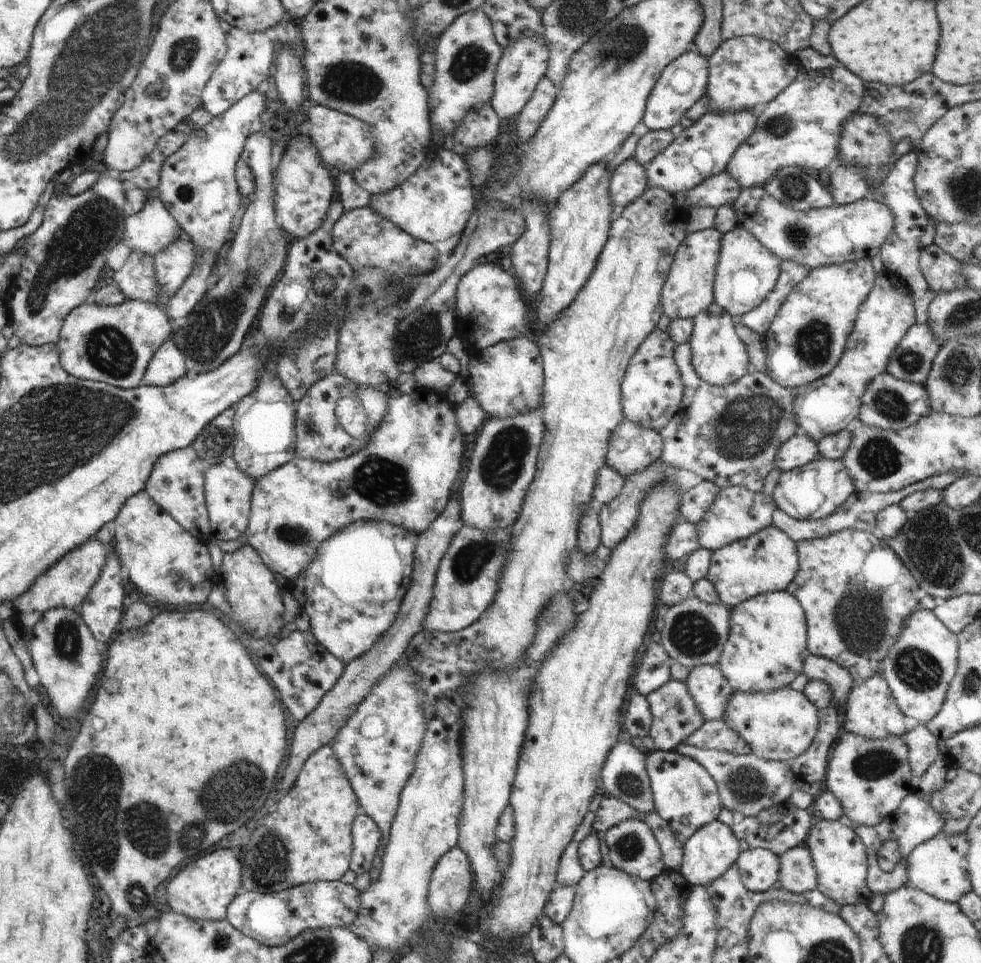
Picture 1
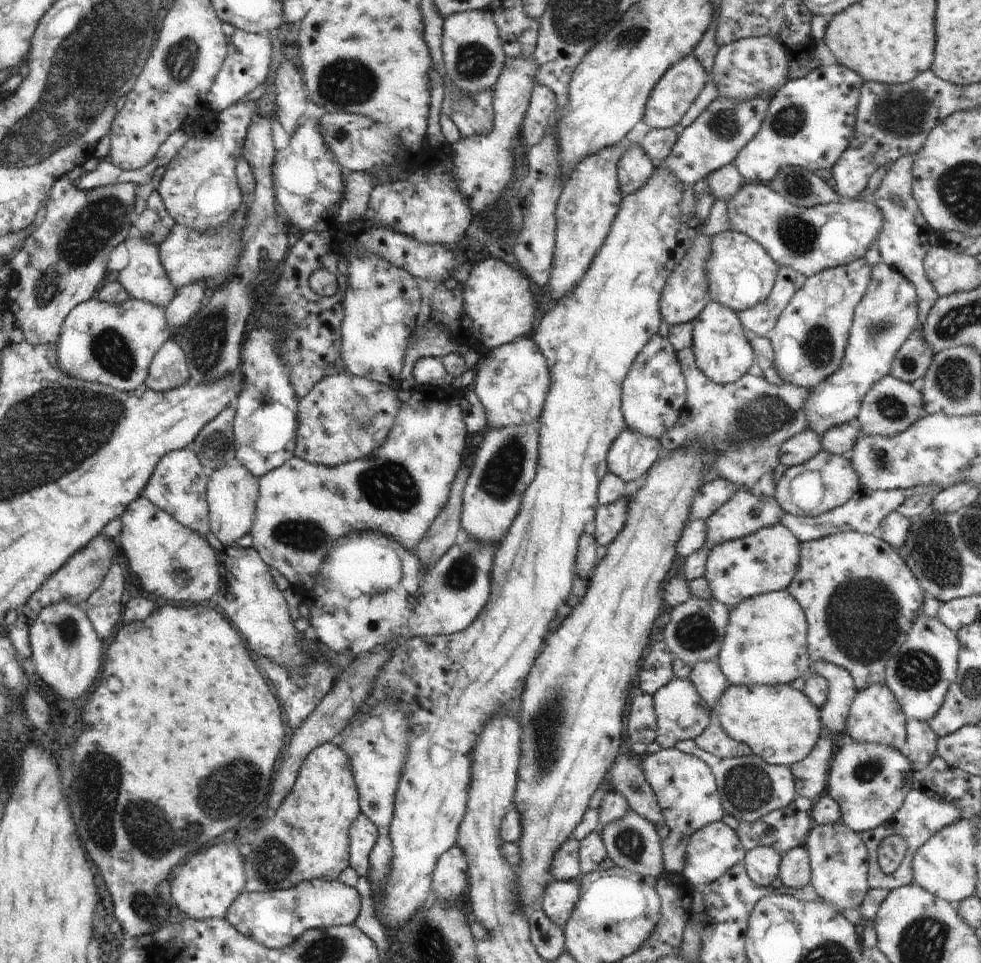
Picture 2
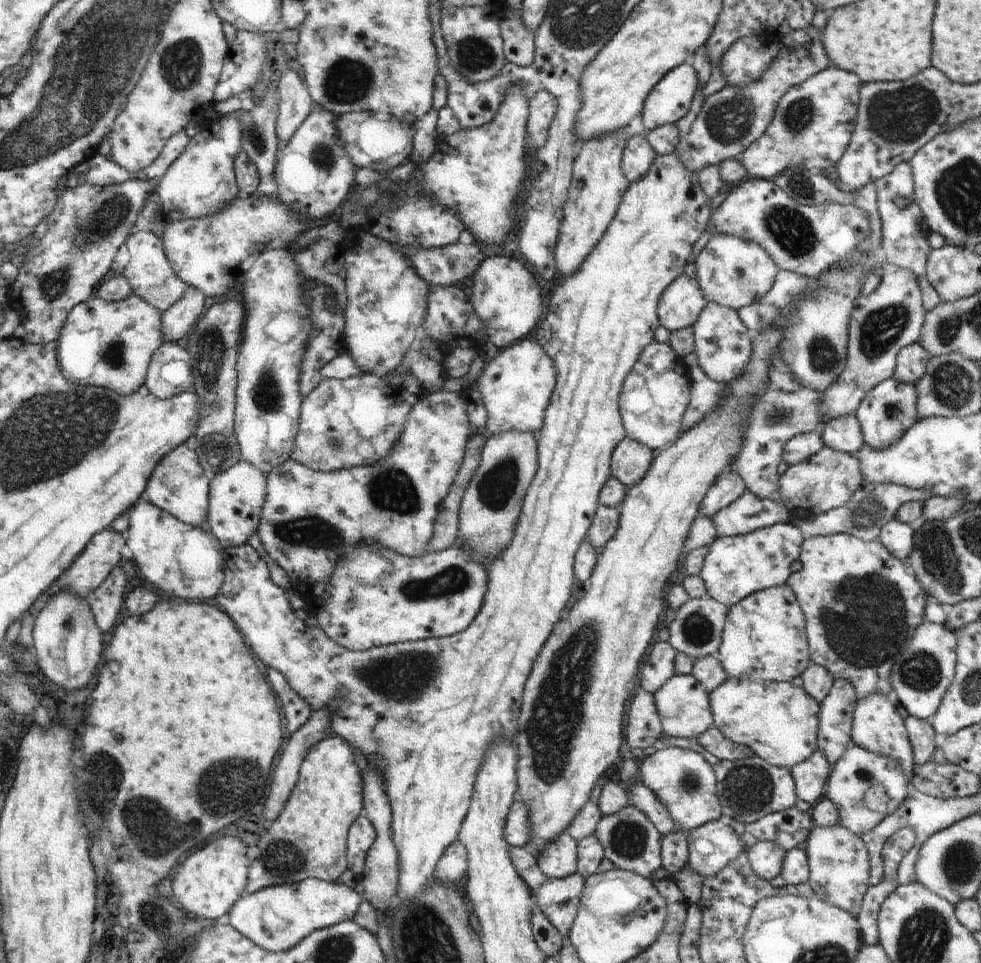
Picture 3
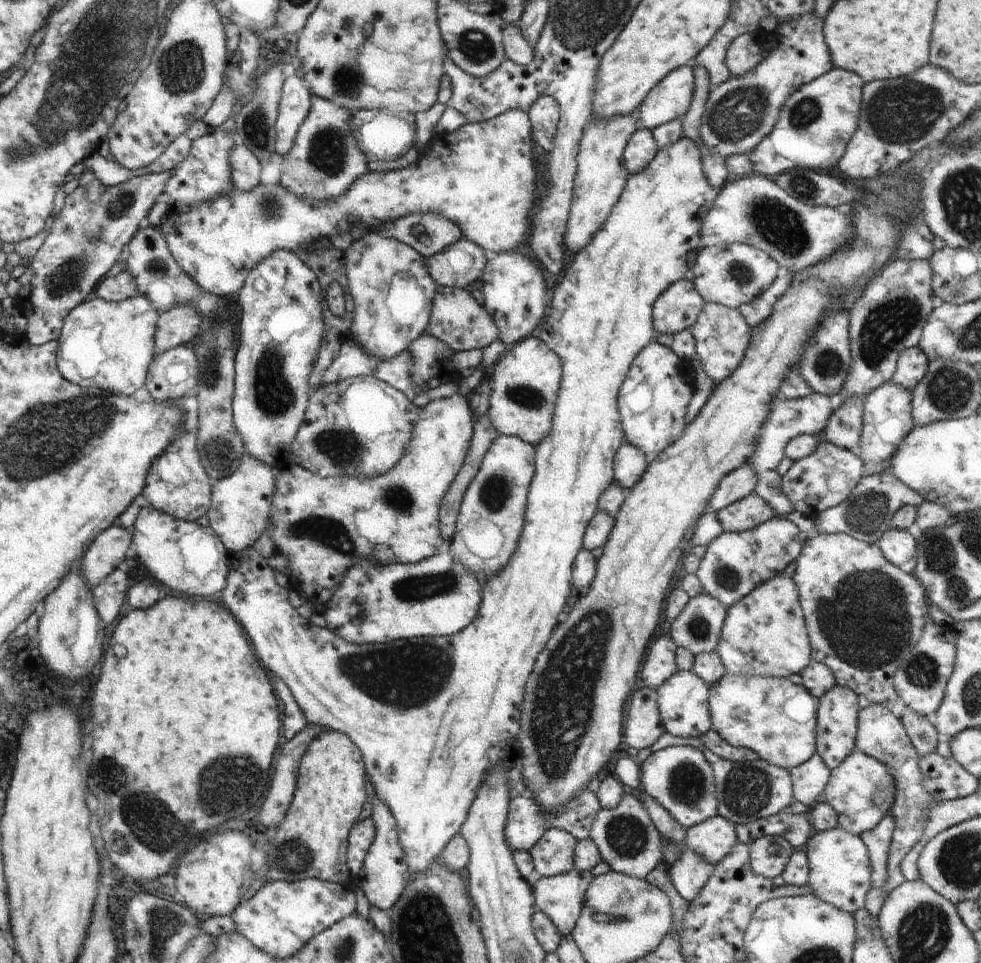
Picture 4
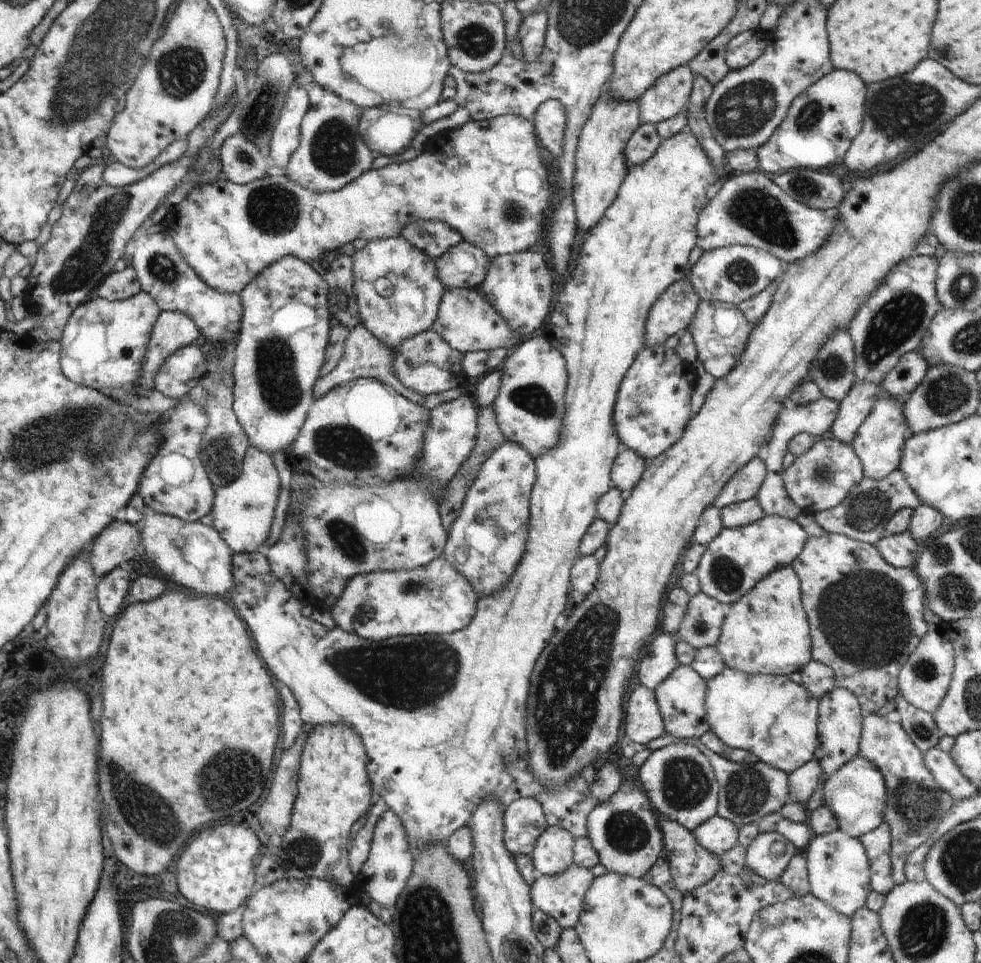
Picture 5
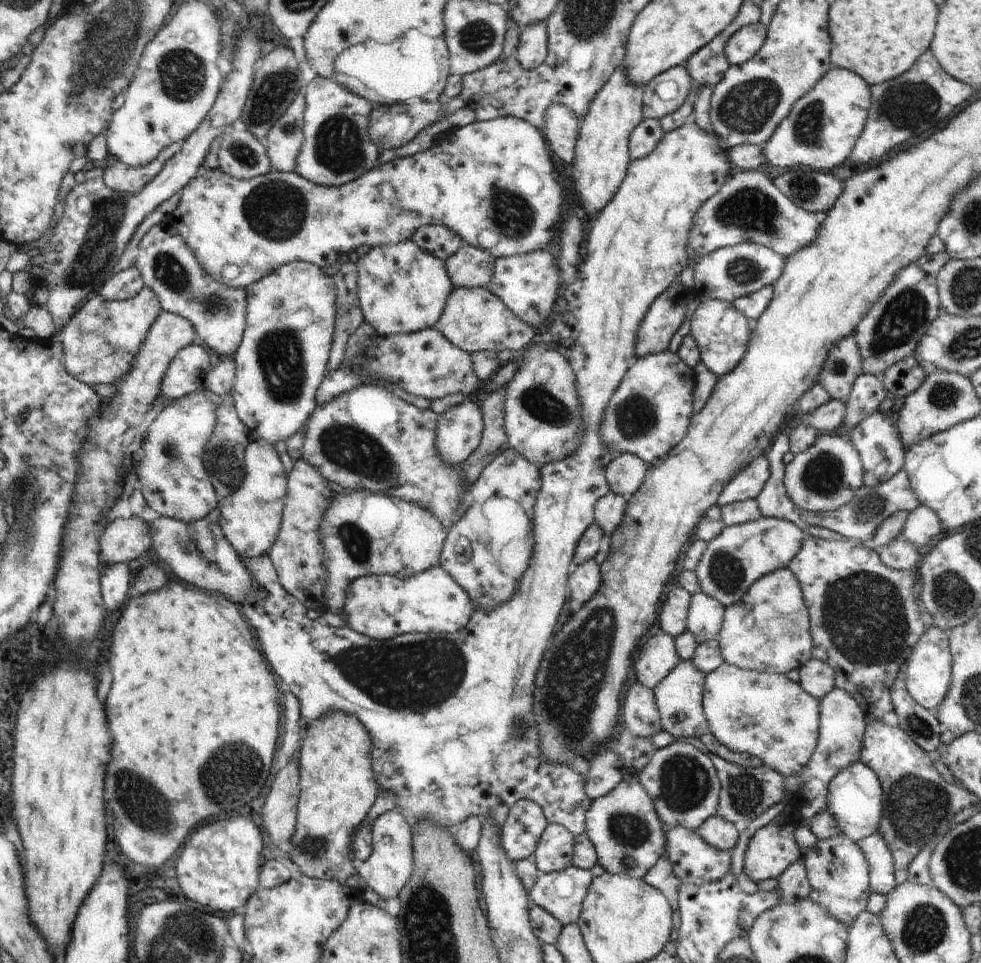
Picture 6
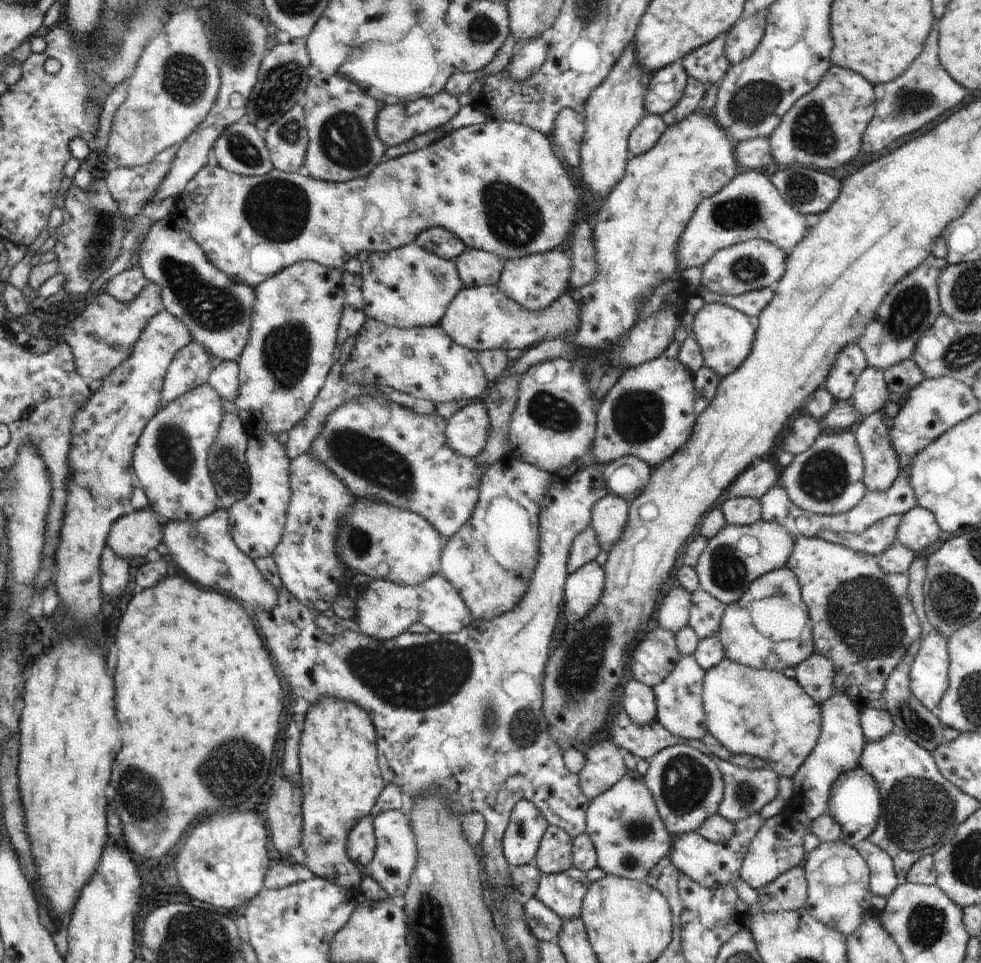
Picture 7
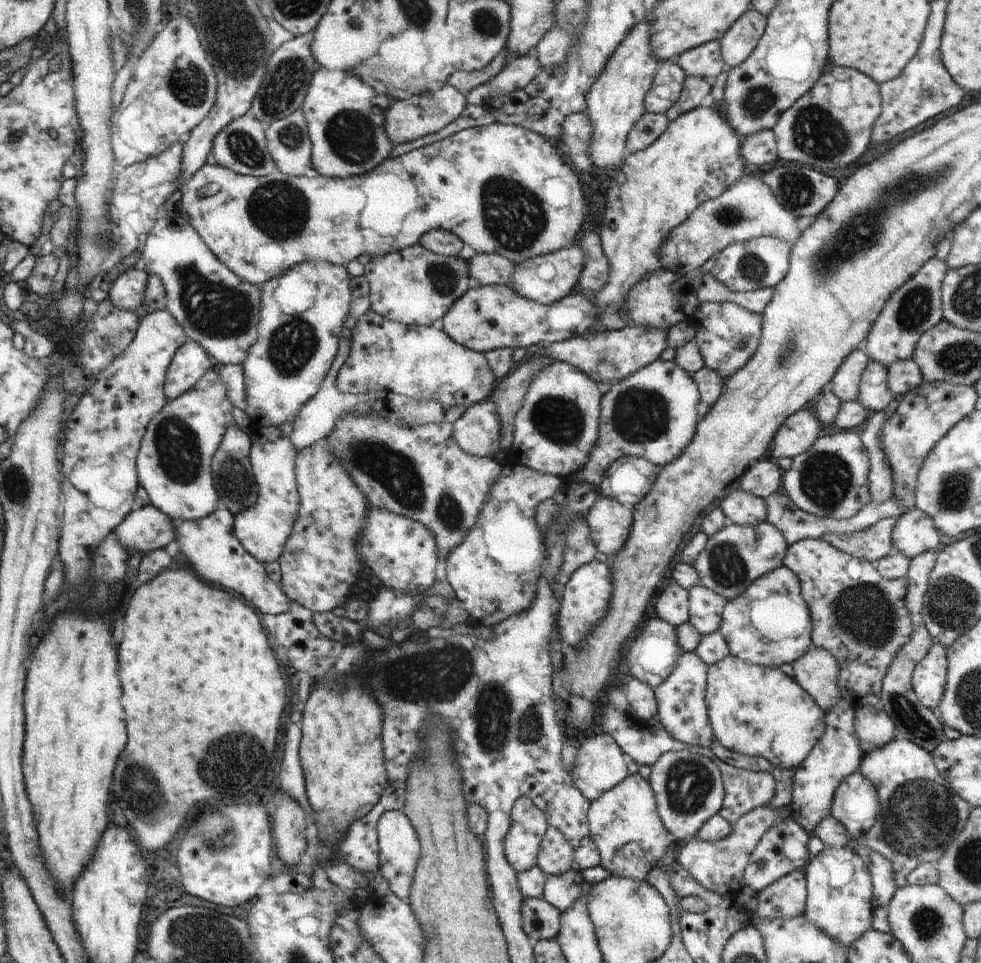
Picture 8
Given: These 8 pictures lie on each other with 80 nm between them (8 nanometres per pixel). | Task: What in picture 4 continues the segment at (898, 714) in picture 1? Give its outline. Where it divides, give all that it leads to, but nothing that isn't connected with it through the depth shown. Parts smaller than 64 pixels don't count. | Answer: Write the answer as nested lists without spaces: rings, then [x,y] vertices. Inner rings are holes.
[[[873,704],[859,711],[856,733],[856,750],[875,758],[888,769],[894,779],[895,797],[888,812],[895,820],[895,827],[888,844],[887,872],[885,886],[881,889],[870,889],[865,898],[865,909],[876,919],[888,893],[905,881],[901,871],[901,862],[904,857],[918,844],[923,837],[925,824],[929,818],[928,811],[942,799],[929,793],[922,784],[925,776],[919,767],[919,754],[916,752],[902,721],[881,704]]]

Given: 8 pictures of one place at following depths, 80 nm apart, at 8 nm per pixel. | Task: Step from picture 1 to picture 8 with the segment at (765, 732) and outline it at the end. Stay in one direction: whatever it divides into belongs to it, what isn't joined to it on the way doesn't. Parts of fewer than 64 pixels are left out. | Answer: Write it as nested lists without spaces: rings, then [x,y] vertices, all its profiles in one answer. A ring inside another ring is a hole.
[[[732,654],[708,667],[705,699],[715,740],[728,750],[749,757],[765,758],[772,768],[798,769],[826,732],[825,712],[798,686],[796,679],[778,667],[750,664]]]

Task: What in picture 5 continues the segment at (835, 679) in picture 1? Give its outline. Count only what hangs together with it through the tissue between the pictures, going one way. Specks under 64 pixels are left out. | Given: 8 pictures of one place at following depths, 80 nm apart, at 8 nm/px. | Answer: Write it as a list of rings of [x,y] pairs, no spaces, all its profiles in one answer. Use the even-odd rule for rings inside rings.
[[[836,687],[827,692],[819,699],[819,719],[818,719],[818,746],[815,750],[815,759],[821,768],[821,782],[812,796],[803,804],[807,812],[812,812],[823,805],[824,782],[834,774],[839,768],[856,758],[859,754],[859,742],[863,713],[856,696],[847,688]]]

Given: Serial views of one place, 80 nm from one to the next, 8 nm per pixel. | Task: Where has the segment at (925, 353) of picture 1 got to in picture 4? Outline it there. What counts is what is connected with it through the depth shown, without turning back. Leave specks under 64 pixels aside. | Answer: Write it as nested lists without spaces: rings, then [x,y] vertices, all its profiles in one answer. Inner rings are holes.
[[[912,347],[901,352],[897,367],[889,382],[911,391],[928,370],[929,358],[919,349]]]

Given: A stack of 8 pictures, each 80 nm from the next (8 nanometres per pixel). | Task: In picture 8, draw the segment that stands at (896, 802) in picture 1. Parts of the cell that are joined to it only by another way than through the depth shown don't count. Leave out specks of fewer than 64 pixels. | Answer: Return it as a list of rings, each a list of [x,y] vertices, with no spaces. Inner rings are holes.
[[[860,772],[848,775],[835,790],[831,816],[842,823],[851,836],[851,847],[875,823],[881,811],[871,782]]]

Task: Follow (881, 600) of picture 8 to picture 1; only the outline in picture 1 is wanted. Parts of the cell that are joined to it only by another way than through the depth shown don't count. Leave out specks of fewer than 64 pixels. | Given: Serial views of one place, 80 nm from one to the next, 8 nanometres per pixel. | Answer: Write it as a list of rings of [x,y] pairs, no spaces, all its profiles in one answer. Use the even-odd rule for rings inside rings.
[[[844,529],[834,534],[819,539],[808,539],[796,542],[797,555],[799,556],[799,569],[794,580],[786,587],[792,596],[797,597],[805,612],[807,624],[807,649],[810,655],[815,657],[824,657],[834,661],[836,664],[843,666],[853,678],[853,686],[861,685],[875,674],[881,674],[883,660],[888,656],[891,646],[896,644],[910,615],[920,608],[919,596],[921,590],[919,584],[914,580],[908,567],[898,558],[898,555],[892,550],[892,547],[876,531],[859,531],[858,529]]]

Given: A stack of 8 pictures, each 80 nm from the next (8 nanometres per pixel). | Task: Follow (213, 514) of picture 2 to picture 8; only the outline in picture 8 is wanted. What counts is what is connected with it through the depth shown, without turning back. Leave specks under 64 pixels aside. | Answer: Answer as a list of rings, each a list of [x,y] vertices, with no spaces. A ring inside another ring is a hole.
[[[275,426],[256,427],[253,433],[249,433],[249,437],[252,441],[249,460],[259,486],[259,495],[253,507],[241,509],[234,515],[234,532],[246,552],[264,564],[279,559],[299,515],[299,492],[295,473],[297,450],[289,437]]]

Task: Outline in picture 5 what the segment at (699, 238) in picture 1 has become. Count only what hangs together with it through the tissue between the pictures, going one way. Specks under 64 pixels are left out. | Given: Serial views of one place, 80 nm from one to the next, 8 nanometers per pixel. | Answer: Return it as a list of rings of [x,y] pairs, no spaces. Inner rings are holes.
[[[690,280],[674,281],[648,313],[644,347],[664,345],[670,336],[688,329],[700,301]]]

